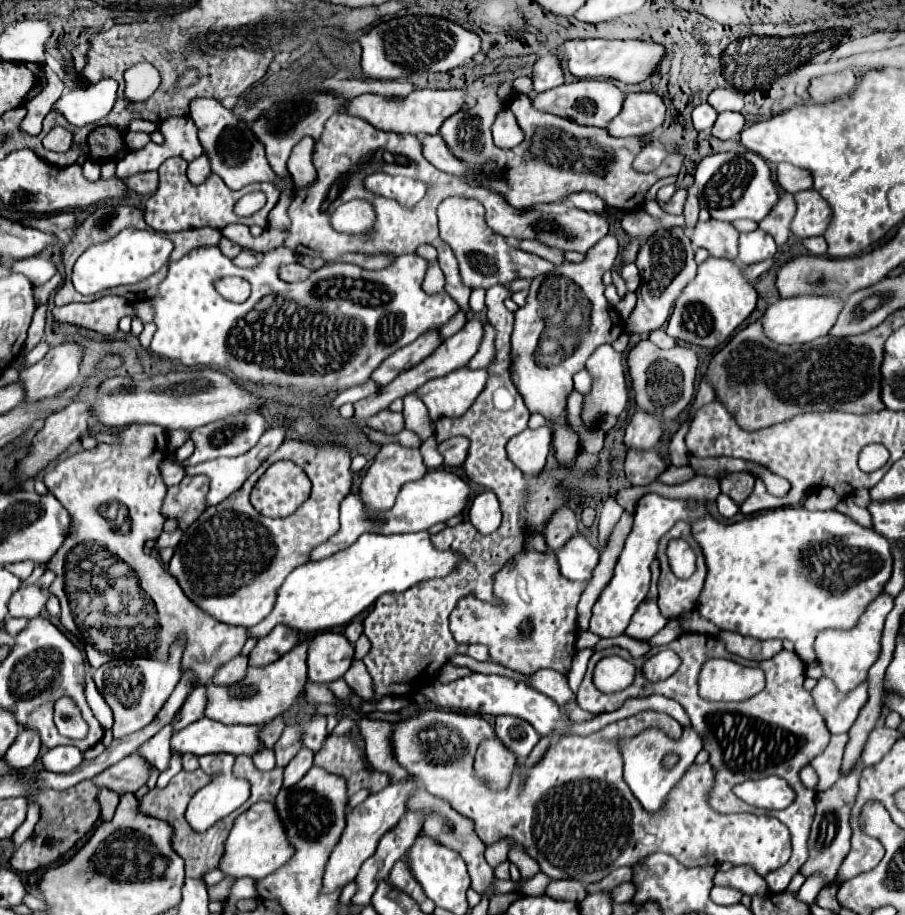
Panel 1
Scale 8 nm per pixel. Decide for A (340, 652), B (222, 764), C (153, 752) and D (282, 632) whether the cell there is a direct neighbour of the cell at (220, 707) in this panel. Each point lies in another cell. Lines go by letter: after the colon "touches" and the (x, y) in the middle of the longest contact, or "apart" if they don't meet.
A: touches (305, 661)
B: apart
C: apart
D: touches (275, 660)

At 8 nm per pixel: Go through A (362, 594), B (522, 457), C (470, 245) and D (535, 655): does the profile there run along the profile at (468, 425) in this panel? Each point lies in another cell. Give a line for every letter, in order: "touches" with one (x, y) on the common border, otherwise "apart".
A: touches (424, 580)
B: touches (514, 462)
C: touches (496, 284)
D: touches (452, 633)

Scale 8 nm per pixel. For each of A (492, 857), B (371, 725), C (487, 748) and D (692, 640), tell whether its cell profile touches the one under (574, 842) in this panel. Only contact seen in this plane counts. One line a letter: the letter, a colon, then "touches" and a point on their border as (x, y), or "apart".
A: touches (503, 838)
B: touches (395, 752)
C: touches (487, 783)
D: touches (752, 814)

